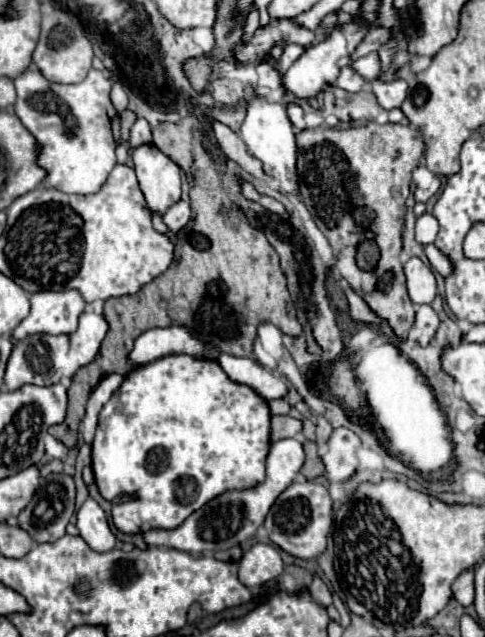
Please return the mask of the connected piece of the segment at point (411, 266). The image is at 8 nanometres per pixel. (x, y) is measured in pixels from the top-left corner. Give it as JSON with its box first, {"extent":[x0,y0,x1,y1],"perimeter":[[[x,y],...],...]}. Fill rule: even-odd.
{"extent":[404,258,437,304],"perimeter":[[[409,258],[405,262],[404,273],[409,298],[415,304],[431,304],[437,296],[437,282],[431,268],[419,258]]]}

